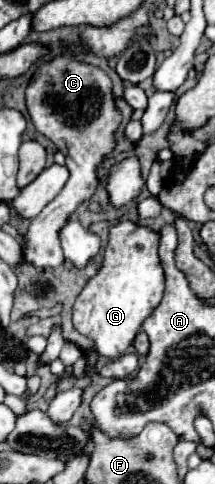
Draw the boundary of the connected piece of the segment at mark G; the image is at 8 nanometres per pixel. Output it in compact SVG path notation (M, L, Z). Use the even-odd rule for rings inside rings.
M118 221L108 231L102 269L88 281L74 303L74 327L92 337L96 351L116 359L126 353L140 331L142 321L152 315L164 295L164 269L158 255L160 233L134 221Z

